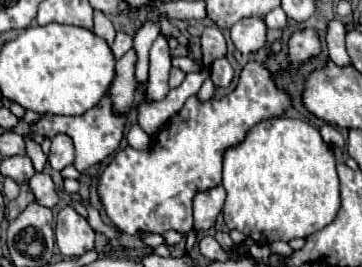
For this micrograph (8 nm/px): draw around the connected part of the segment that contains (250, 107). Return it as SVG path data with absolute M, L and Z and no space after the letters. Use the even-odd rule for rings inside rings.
M248 62L240 72L236 90L220 100L200 102L198 96L190 96L184 108L152 136L152 144L146 150L126 146L106 166L98 182L98 194L108 218L116 228L134 236L142 230L146 234L162 234L166 230L176 230L182 236L190 234L194 228L194 194L222 182L224 150L242 142L246 132L258 122L280 116L288 104L290 98L274 86L270 72L258 62Z

